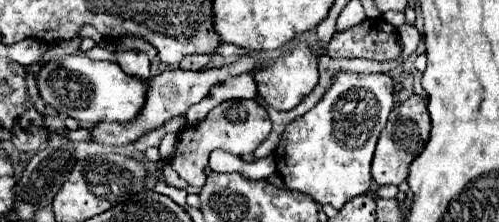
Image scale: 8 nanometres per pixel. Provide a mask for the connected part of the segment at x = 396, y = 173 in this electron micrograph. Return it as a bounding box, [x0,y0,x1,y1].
[371,95,431,185]

